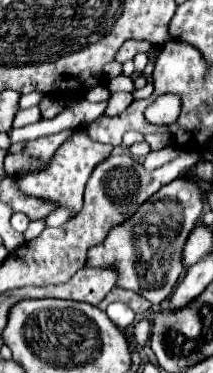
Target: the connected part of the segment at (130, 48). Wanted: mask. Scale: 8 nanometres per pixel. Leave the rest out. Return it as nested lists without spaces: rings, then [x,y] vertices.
[[[127,39],[127,41],[121,45],[121,49],[119,49],[119,53],[117,53],[115,61],[119,61],[119,63],[125,63],[127,59],[133,59],[133,57],[135,57],[135,53],[141,53],[141,51],[149,51],[151,47],[153,47],[153,45],[151,45],[149,41]]]

